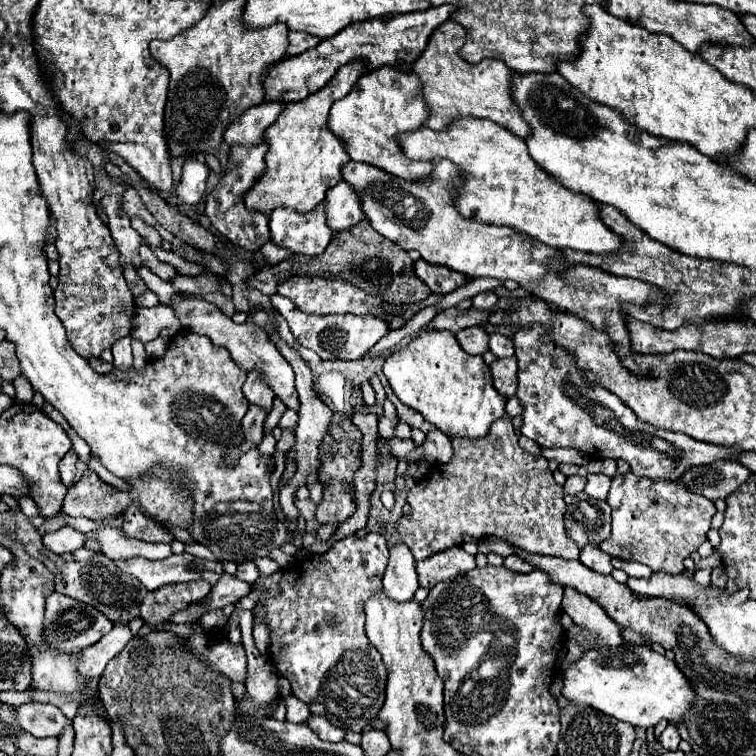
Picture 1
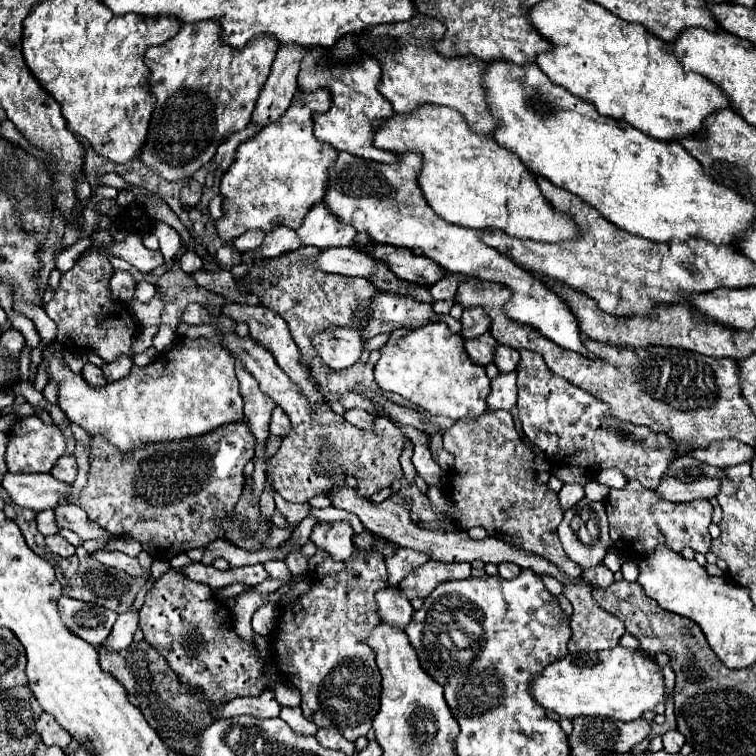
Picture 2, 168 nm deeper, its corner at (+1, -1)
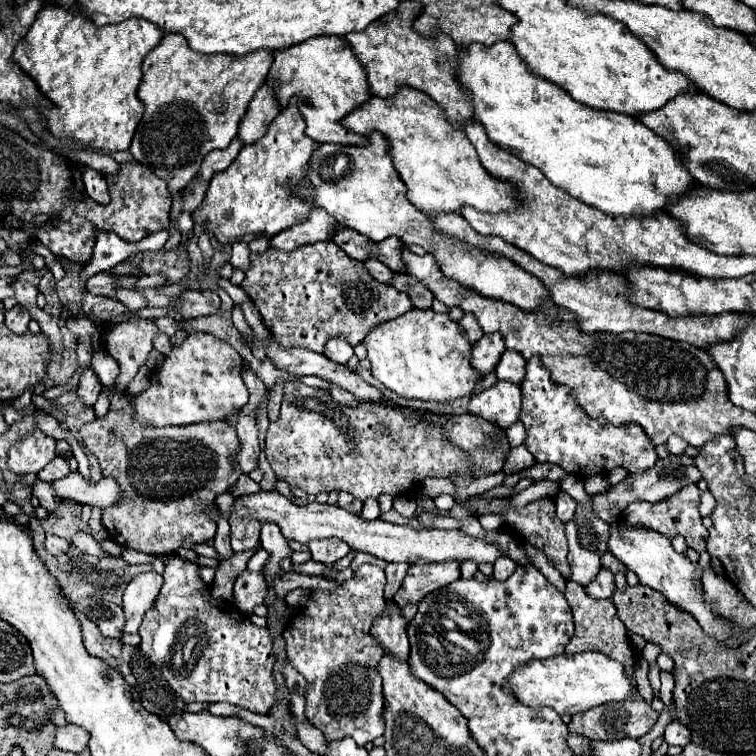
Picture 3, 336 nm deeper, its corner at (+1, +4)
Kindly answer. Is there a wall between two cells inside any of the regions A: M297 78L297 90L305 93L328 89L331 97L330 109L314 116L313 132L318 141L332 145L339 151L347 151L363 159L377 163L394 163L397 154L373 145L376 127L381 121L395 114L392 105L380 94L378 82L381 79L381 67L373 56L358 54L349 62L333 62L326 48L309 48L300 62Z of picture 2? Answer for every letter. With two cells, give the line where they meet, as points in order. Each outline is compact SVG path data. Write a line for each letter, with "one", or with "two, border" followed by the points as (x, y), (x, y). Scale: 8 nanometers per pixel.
A: one

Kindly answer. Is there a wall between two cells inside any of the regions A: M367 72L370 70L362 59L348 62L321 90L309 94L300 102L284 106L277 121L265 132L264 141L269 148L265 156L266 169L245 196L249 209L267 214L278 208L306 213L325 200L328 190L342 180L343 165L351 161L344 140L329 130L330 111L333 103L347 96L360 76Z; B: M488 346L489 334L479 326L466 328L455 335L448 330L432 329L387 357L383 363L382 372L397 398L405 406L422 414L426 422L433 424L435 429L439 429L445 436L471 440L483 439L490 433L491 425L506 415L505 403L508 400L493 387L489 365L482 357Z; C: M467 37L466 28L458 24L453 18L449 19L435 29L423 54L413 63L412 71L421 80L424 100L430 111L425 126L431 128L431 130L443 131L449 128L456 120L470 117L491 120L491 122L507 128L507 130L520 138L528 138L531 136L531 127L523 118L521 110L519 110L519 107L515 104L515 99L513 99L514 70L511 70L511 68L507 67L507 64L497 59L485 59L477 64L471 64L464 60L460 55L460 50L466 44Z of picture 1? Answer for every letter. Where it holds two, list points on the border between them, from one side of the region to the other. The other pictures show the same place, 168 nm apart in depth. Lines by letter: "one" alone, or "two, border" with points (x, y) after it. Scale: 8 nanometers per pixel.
A: one
B: two, border (455, 335), (454, 338), (465, 351), (470, 354), (481, 355)
C: one

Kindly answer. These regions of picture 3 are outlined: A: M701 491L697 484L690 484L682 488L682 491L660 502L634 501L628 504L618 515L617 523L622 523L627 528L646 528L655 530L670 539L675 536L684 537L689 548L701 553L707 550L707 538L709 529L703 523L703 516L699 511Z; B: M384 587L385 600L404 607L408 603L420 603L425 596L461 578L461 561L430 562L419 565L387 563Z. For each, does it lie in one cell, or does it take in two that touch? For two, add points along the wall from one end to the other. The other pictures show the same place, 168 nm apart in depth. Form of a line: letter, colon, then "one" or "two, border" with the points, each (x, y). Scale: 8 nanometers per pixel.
A: one
B: two, border (409, 565), (402, 583), (392, 596), (393, 598)

